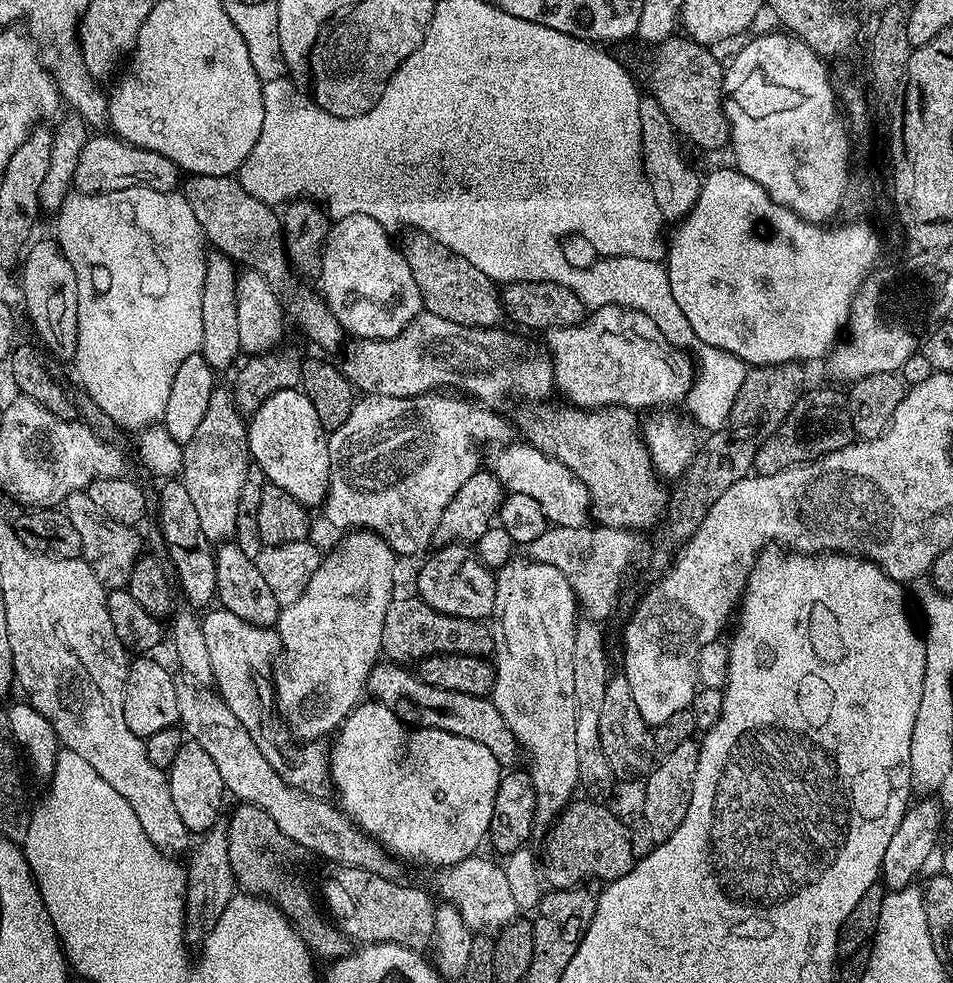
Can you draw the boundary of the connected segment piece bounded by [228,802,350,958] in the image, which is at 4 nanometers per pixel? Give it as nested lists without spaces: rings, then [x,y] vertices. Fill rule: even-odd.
[[[243,802],[235,806],[237,808],[232,812],[228,853],[237,885],[244,890],[259,890],[271,897],[291,917],[299,928],[300,935],[304,937],[317,957],[328,955],[328,958],[339,958],[345,955],[350,944],[348,936],[335,923],[324,924],[325,913],[318,900],[316,905],[316,900],[308,893],[307,886],[292,873],[296,863],[306,856],[305,849],[288,838],[286,834],[282,834],[282,830],[278,830],[274,818],[270,818],[266,810],[258,810],[258,806]]]

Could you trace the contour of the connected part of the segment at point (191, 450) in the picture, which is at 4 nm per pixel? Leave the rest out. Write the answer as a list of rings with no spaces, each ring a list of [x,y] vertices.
[[[229,387],[214,388],[205,417],[188,444],[183,445],[183,450],[182,479],[194,502],[198,522],[202,522],[202,534],[213,542],[224,542],[235,537],[238,502],[242,486],[248,481],[250,457],[247,421],[236,407],[235,395]]]

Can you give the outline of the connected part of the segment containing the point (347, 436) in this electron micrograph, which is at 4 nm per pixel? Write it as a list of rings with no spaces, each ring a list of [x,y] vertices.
[[[436,390],[423,392],[420,396],[407,396],[406,398],[365,395],[363,398],[357,399],[356,405],[350,410],[350,418],[346,418],[346,422],[342,422],[342,426],[338,426],[338,430],[331,432],[328,437],[328,445],[330,446],[330,482],[328,483],[328,496],[322,505],[325,518],[334,527],[344,528],[343,530],[371,530],[377,532],[392,547],[397,557],[404,558],[404,556],[418,555],[428,543],[430,545],[433,543],[436,527],[446,510],[446,506],[450,506],[450,502],[456,497],[458,490],[462,490],[462,485],[475,472],[481,471],[480,452],[476,449],[476,444],[480,444],[485,440],[488,444],[500,446],[513,439],[513,425],[511,423],[508,425],[496,412],[499,411],[493,410],[488,406],[481,406],[463,395],[441,394]]]

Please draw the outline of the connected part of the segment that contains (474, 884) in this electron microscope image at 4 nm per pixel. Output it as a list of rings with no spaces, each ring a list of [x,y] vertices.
[[[481,854],[467,856],[462,862],[449,864],[440,876],[440,892],[447,903],[453,904],[462,914],[466,926],[475,933],[495,934],[518,916],[510,885],[499,863],[487,860]]]

